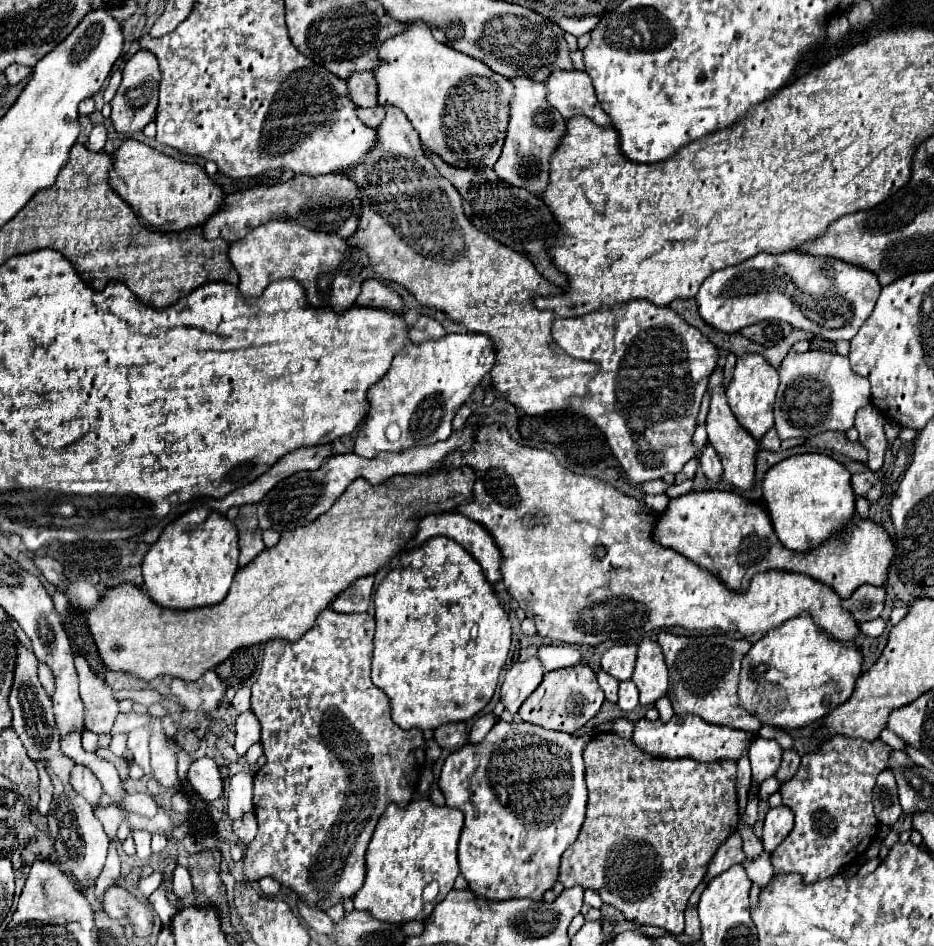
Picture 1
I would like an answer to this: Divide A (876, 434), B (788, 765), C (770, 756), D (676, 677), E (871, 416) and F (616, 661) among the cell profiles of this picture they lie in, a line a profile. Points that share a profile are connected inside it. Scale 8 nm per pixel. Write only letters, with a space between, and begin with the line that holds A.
A E
B
C
D
F

